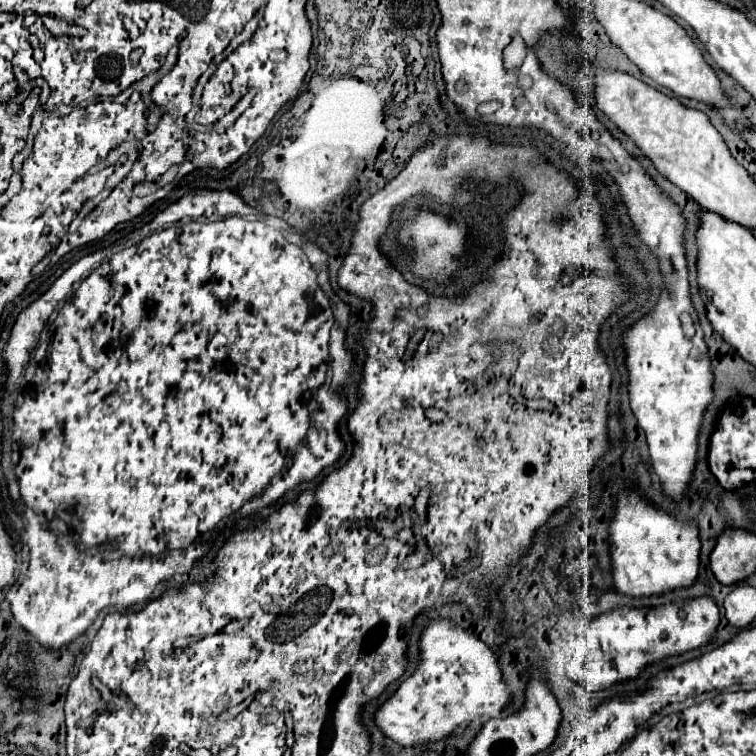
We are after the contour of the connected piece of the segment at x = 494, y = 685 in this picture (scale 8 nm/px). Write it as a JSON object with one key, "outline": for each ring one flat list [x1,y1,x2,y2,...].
{"outline":[[428,619,418,641,418,665,414,675,410,675,398,687,398,691,394,691,390,699,386,699,376,709,374,723,386,737,400,745,422,745,426,741,440,741,442,737,466,723,478,719,488,721,492,717,498,717,502,709,508,705,508,701,510,693,502,683,502,673,498,669,498,661,492,649,452,619]]}

